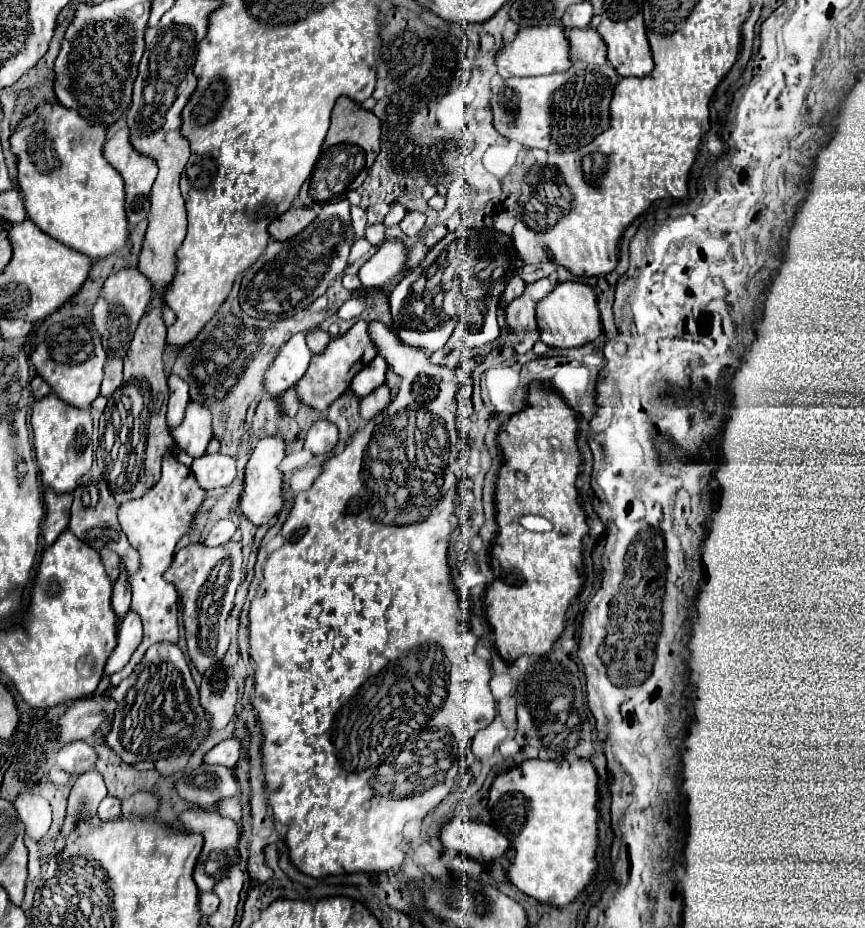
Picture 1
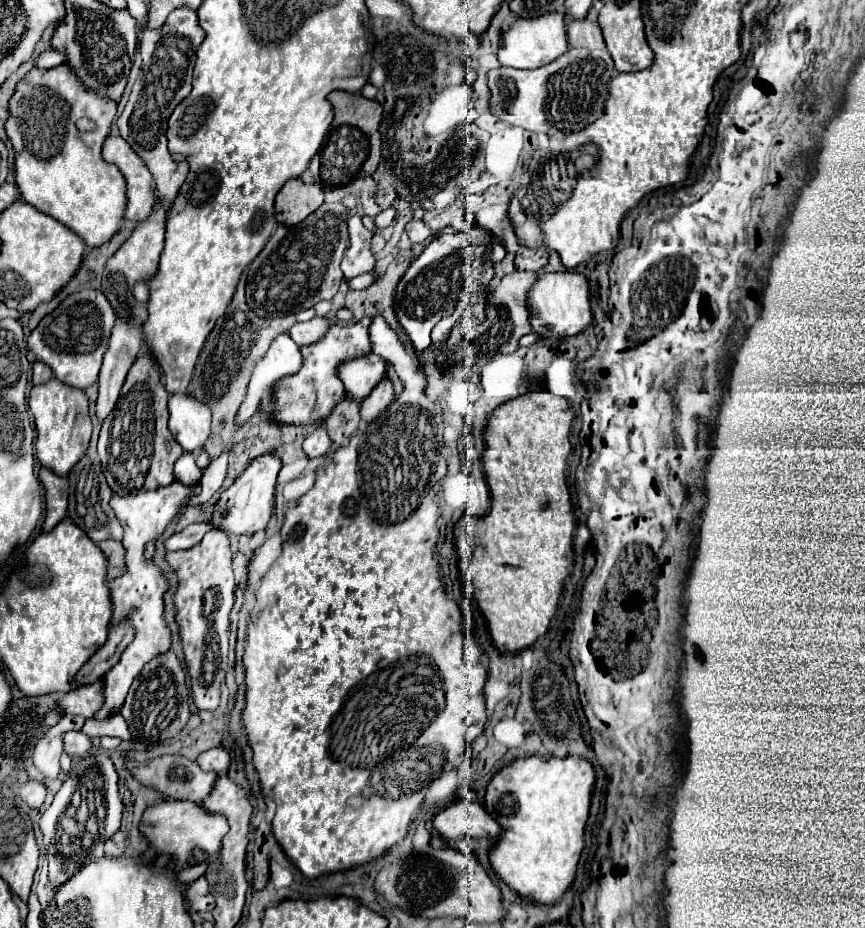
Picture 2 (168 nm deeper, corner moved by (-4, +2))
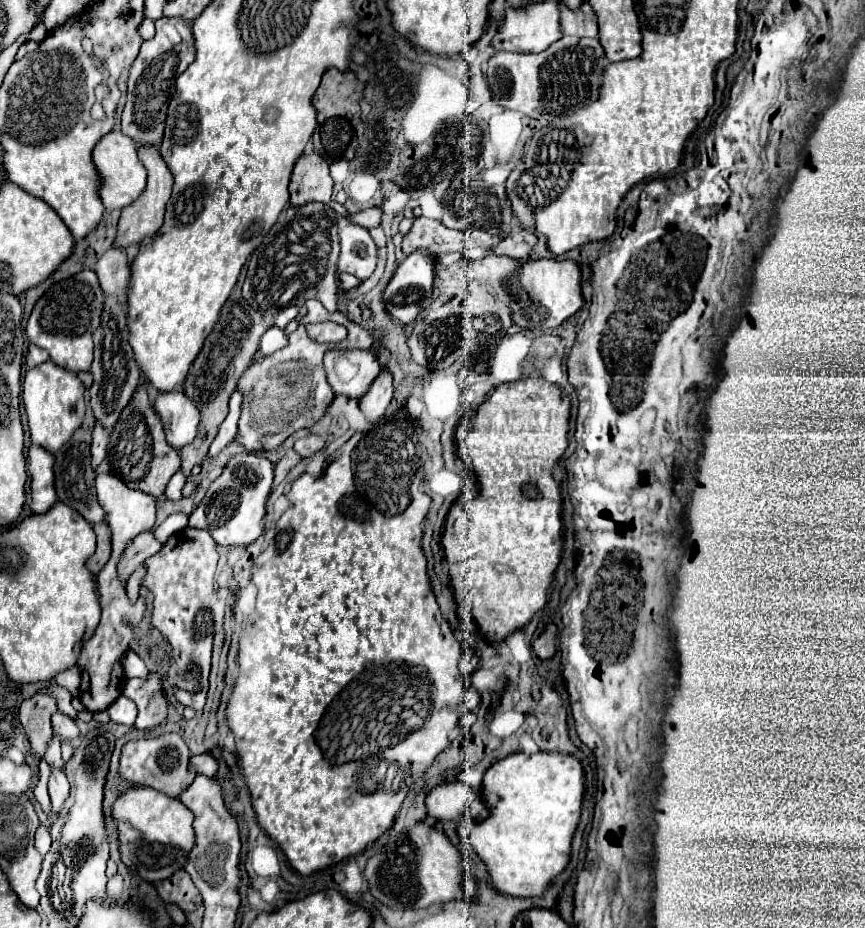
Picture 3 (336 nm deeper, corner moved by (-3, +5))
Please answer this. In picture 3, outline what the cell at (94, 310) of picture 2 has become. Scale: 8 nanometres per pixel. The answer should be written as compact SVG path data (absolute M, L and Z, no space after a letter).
M83 270L73 278L53 284L35 304L27 322L27 338L49 352L51 362L69 372L89 372L93 362L93 332L99 328L103 314L103 292L93 270Z

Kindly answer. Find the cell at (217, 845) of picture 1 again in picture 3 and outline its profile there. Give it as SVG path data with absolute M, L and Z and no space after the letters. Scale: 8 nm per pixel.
M135 786L117 798L113 814L119 824L121 858L131 872L137 872L149 882L163 882L163 878L171 878L175 870L185 868L195 846L195 816L179 802L179 798L169 798L153 788Z

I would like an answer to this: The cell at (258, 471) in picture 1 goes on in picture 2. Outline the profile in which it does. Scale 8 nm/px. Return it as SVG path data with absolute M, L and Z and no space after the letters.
M272 453L262 455L252 459L244 473L240 473L236 477L236 481L222 491L220 499L214 505L214 513L212 519L208 521L208 525L212 529L230 533L230 535L254 535L256 531L266 529L270 517L272 517L272 503L274 503L274 485L276 485L276 475L280 471L280 459Z

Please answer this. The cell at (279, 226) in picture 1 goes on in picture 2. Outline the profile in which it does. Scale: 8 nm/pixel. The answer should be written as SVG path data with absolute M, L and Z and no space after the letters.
M302 177L288 181L276 197L276 219L284 225L304 221L324 203L326 189L318 183L304 183Z

